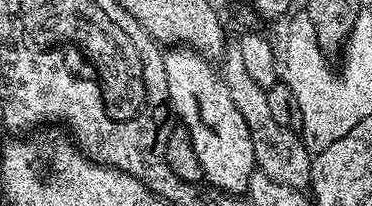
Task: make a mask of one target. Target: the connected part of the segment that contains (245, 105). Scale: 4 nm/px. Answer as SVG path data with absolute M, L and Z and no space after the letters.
M237 47L227 48L226 52L222 54L220 76L228 87L228 95L232 95L232 103L236 103L236 111L240 111L240 115L248 127L248 135L252 135L255 166L264 175L301 190L305 181L307 184L312 177L312 154L306 149L304 141L295 130L284 127L281 123L276 123L276 119L272 119L266 90L261 89L248 76L248 70Z

